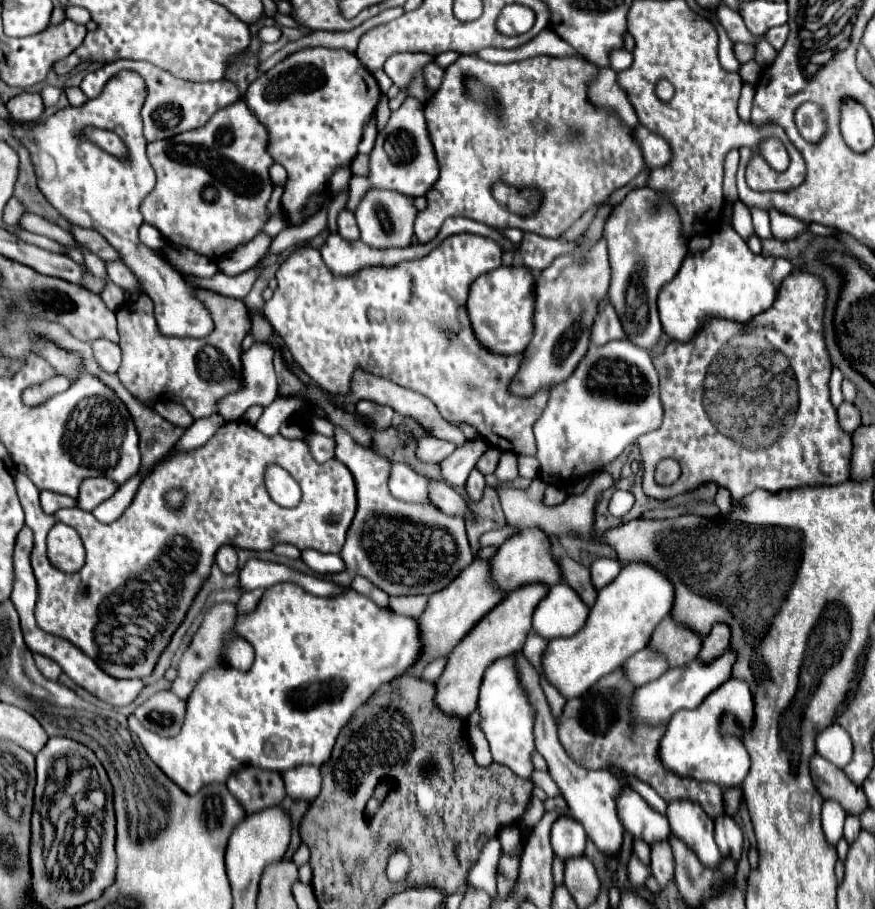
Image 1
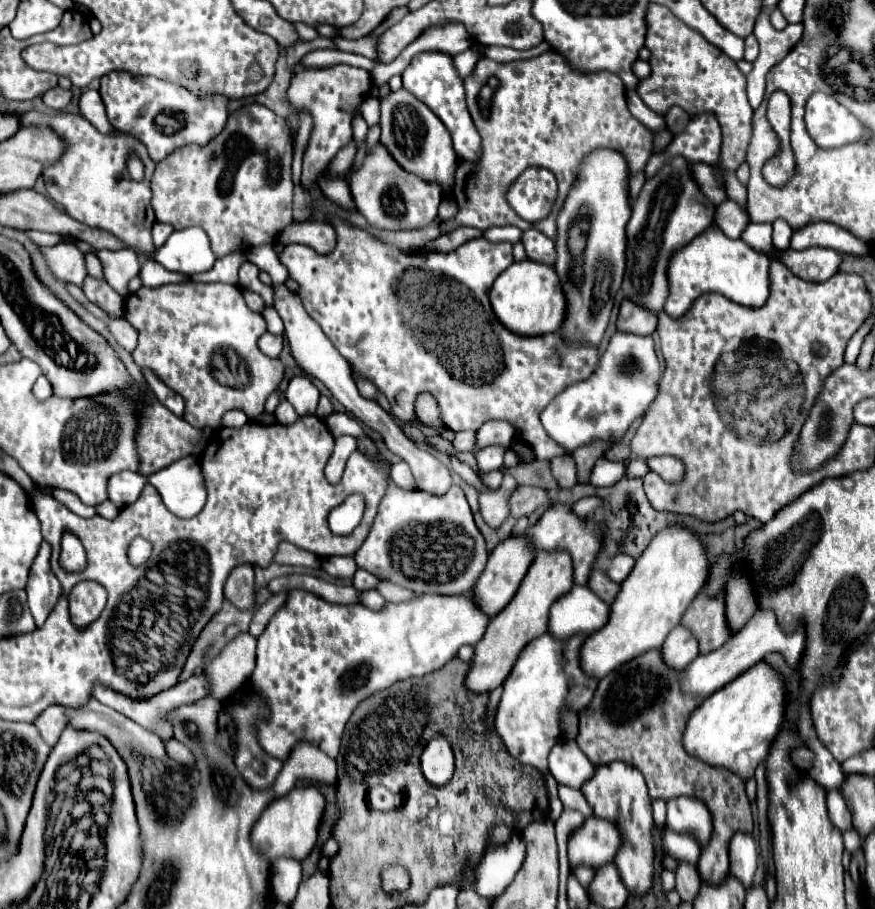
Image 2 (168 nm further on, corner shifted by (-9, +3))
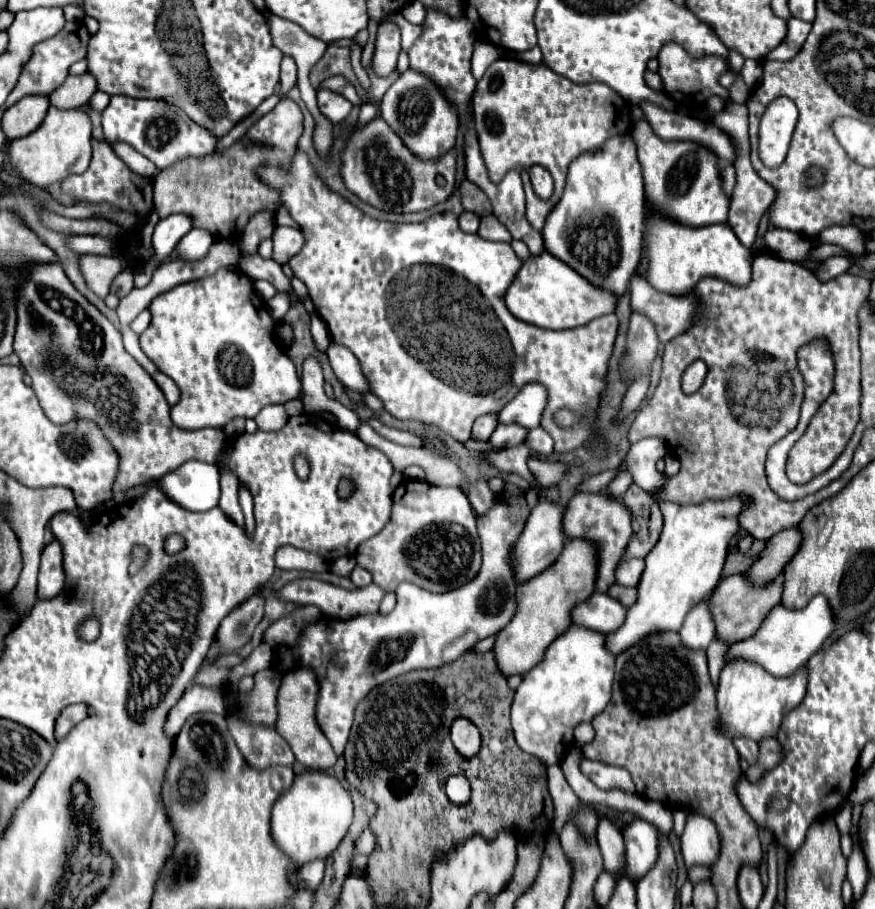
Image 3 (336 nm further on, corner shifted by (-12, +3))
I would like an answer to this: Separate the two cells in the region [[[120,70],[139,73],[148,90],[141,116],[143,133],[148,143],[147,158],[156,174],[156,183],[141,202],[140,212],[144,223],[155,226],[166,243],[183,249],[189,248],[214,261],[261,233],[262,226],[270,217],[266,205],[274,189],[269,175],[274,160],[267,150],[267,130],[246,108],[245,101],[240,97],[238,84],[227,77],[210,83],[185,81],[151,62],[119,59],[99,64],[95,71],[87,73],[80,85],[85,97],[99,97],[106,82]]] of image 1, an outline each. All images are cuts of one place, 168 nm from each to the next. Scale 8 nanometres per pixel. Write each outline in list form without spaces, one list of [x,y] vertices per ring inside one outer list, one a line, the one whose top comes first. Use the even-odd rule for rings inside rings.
[[[119,59],[111,63],[99,64],[95,71],[87,73],[80,85],[85,97],[88,99],[99,97],[106,82],[117,75],[120,70],[132,70],[139,73],[147,84],[147,99],[144,100],[141,110],[143,133],[147,143],[172,138],[179,133],[200,128],[207,124],[215,112],[241,99],[238,84],[227,77],[219,81],[210,81],[210,83],[185,81],[172,76],[171,72],[158,68],[151,62],[131,59]]]
[[[241,98],[215,112],[200,128],[149,142],[146,153],[156,174],[156,183],[141,202],[140,212],[144,223],[155,226],[166,243],[189,248],[214,261],[249,242],[261,233],[262,226],[270,217],[266,205],[274,189],[269,175],[274,160],[267,150],[267,141],[267,130],[256,121]]]

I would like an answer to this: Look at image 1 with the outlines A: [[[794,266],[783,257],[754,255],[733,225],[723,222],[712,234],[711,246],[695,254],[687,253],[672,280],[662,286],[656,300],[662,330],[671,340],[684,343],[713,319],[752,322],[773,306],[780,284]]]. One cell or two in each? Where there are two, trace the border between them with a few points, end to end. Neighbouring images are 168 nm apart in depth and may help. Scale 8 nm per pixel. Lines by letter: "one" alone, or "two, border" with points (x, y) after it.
A: one

